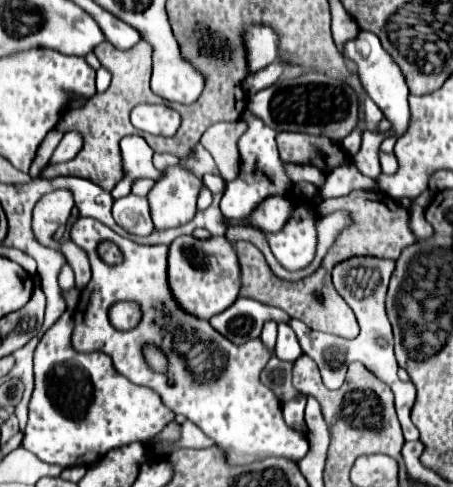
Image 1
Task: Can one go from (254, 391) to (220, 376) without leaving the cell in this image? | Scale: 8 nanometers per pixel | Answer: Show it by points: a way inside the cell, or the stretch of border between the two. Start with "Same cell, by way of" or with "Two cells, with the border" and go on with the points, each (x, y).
Same cell, by way of (237, 377)

